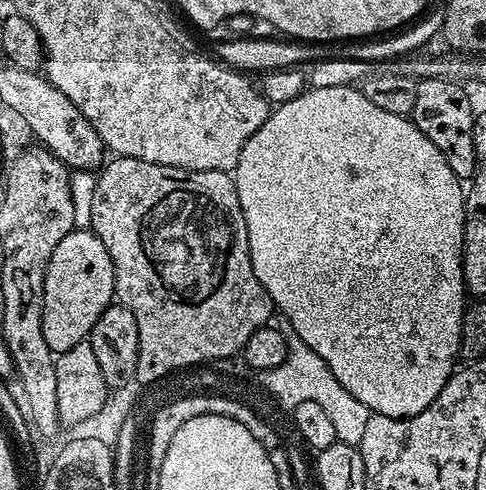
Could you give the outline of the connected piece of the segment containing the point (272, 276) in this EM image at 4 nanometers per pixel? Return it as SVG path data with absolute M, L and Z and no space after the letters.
M356 85L343 87L306 88L294 99L278 105L270 113L268 120L243 144L241 155L237 157L235 171L237 195L243 208L243 220L247 224L247 240L251 252L251 264L259 284L268 292L274 307L290 322L292 333L297 334L307 344L315 348L319 356L335 372L335 380L360 400L367 404L369 411L392 418L410 418L449 382L455 372L455 365L461 353L461 325L467 305L467 291L461 261L463 260L463 236L465 235L465 196L462 179L451 172L451 164L443 160L443 152L419 132L412 117L395 116L395 112L383 112L376 104L371 104Z

